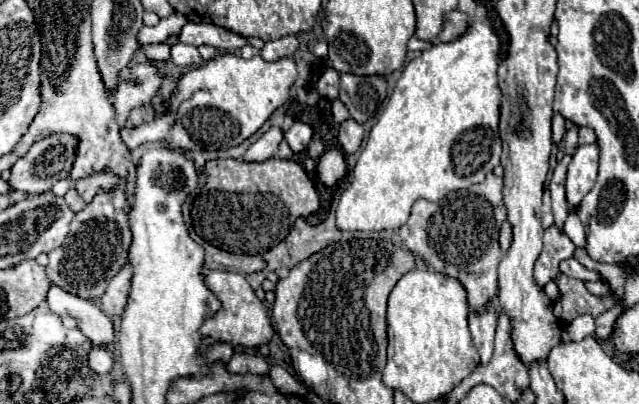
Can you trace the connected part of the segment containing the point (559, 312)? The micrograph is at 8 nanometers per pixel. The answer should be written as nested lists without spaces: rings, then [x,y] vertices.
[[[564,274],[556,278],[556,284],[560,288],[560,298],[554,302],[554,314],[562,324],[570,324],[580,314],[592,314],[596,318],[612,308],[616,300],[614,294],[598,298],[586,290],[582,280],[568,278]]]

